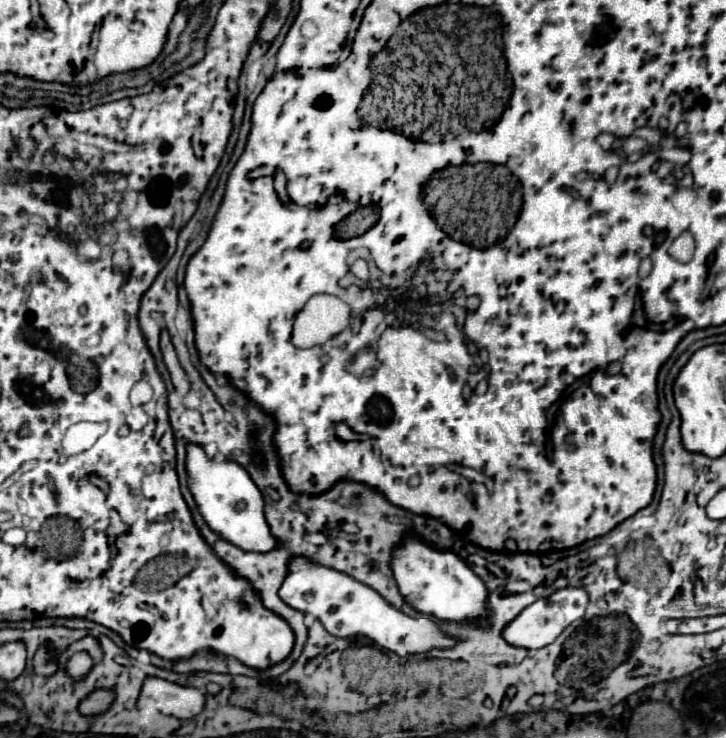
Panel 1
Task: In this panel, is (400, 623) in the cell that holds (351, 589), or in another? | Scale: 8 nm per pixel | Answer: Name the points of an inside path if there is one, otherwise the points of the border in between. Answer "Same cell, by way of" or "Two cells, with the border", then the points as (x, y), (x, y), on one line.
Same cell, by way of (362, 600)

